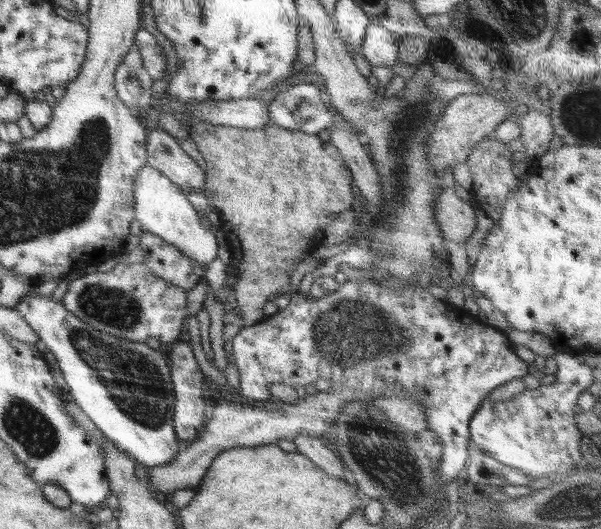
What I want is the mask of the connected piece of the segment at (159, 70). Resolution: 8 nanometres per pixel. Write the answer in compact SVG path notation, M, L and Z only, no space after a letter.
M143 27L138 29L134 41L140 50L144 68L153 81L160 81L164 75L168 75L166 81L170 81L172 75L166 70L166 57L162 47L158 45L158 41Z

